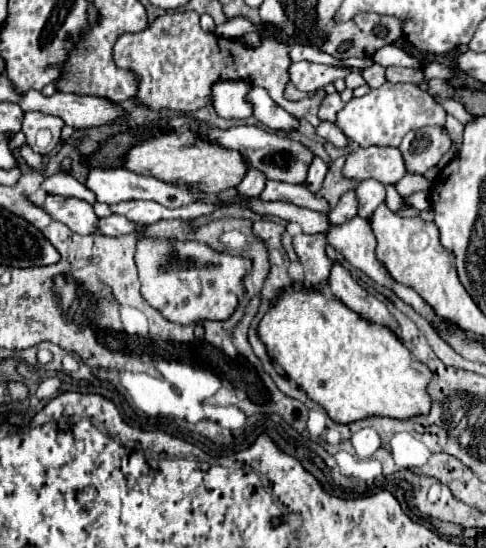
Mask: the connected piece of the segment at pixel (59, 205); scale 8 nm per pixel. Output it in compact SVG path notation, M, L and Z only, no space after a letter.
M49 196L43 204L43 210L63 222L65 226L69 226L69 230L73 230L75 234L97 234L97 222L99 218L93 212L93 206L77 200L77 198L65 198L65 196Z

